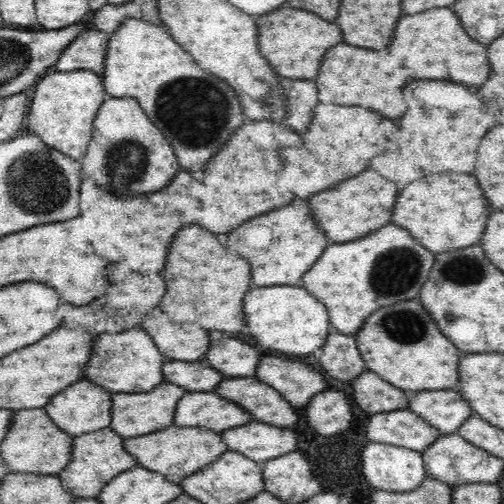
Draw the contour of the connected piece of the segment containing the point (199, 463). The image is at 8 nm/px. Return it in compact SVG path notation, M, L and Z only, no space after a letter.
M170 425L161 431L154 431L142 436L126 437L123 447L129 452L140 467L150 472L159 472L172 483L200 471L213 463L223 452L230 451L222 440L221 433L208 428Z

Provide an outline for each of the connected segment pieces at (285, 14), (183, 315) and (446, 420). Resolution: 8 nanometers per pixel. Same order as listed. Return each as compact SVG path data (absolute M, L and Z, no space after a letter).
M288 4L256 17L255 21L259 51L280 78L315 80L326 50L343 42L341 28L335 22Z
M184 224L170 241L162 275L166 279L168 292L161 298L159 307L174 323L199 324L207 331L220 330L225 335L235 335L242 330L245 325L243 296L252 287L250 265L235 252L228 252L221 244L221 237L198 225Z
M452 388L411 392L407 408L442 433L456 432L468 417L474 416L470 405Z

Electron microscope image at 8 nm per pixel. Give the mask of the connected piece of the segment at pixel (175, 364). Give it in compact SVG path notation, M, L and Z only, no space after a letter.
M166 360L162 363L161 371L164 381L182 387L188 393L214 391L216 385L225 378L221 372L214 370L203 361Z

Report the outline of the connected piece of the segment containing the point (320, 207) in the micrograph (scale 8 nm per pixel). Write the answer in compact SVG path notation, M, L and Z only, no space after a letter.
M366 170L354 180L346 180L334 188L328 188L326 192L310 196L308 204L315 223L325 232L327 240L332 243L345 243L360 239L361 236L390 223L396 196L398 188L394 182L382 178L374 170Z

